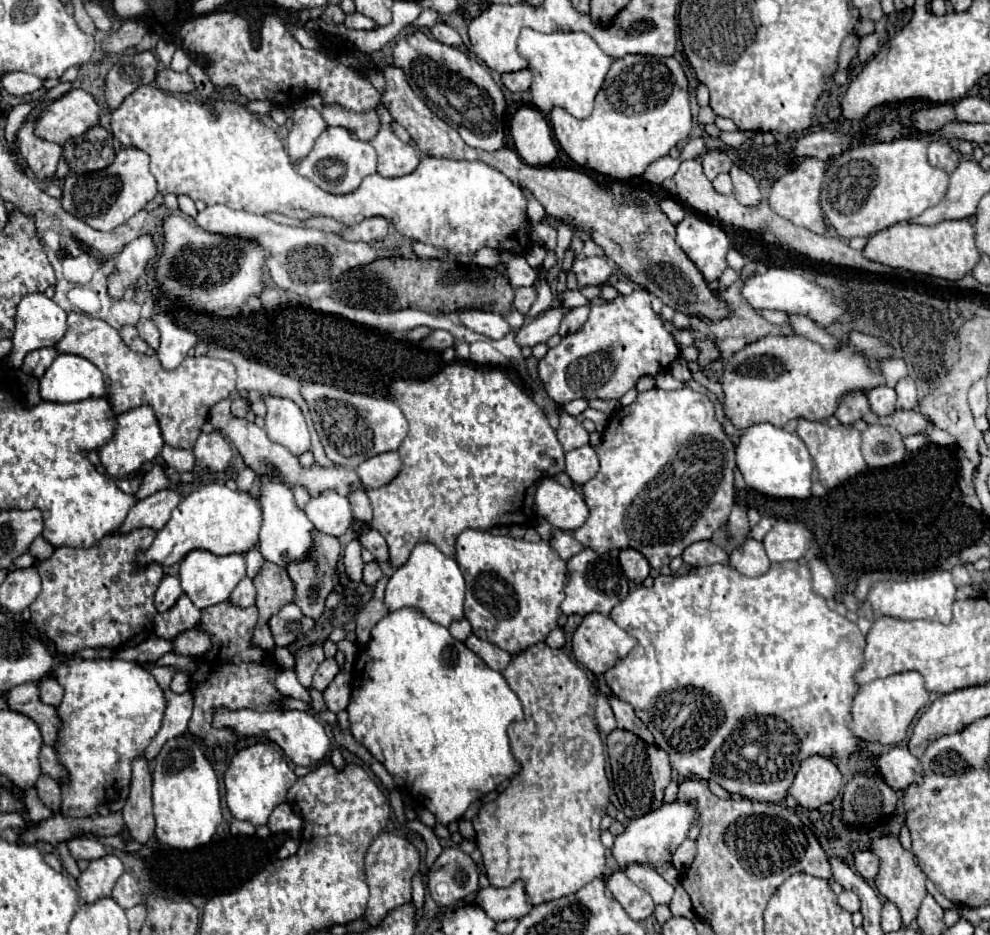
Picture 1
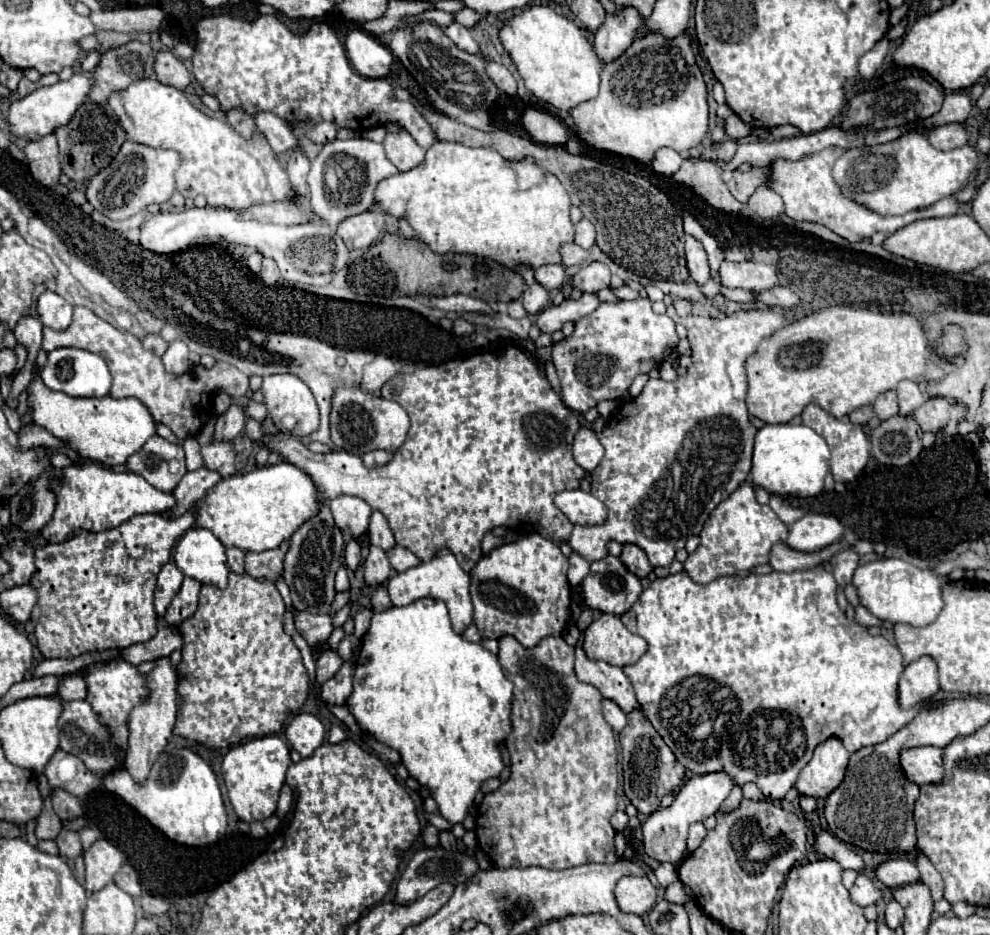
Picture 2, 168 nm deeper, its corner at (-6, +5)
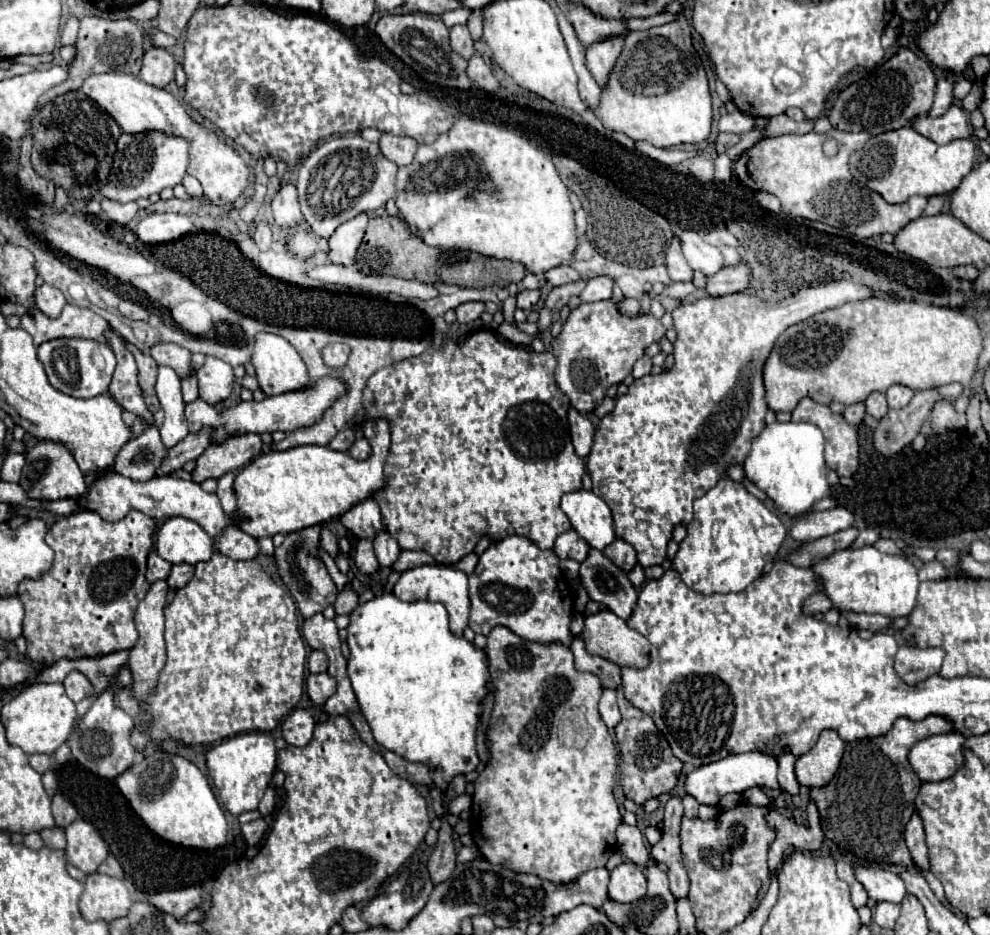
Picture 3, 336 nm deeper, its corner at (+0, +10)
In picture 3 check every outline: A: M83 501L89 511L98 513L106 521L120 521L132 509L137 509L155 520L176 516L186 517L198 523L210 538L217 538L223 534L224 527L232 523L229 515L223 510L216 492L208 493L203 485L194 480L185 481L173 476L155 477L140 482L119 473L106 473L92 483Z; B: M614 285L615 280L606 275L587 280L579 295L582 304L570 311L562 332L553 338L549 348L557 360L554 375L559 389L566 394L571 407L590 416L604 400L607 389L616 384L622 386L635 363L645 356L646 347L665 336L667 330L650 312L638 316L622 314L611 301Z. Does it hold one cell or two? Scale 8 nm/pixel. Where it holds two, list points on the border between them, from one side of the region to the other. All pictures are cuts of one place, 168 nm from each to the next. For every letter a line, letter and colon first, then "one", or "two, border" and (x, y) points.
A: one
B: two, border (610, 300), (602, 299), (582, 302)

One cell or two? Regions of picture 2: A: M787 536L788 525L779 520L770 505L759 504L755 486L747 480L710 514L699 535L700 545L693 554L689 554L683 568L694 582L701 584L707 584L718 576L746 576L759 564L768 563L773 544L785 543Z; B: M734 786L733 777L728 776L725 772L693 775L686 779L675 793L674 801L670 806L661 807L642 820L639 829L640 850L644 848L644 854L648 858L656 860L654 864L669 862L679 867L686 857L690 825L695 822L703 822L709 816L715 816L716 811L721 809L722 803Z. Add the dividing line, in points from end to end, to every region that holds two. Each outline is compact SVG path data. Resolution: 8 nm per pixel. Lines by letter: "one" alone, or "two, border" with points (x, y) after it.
A: one
B: one

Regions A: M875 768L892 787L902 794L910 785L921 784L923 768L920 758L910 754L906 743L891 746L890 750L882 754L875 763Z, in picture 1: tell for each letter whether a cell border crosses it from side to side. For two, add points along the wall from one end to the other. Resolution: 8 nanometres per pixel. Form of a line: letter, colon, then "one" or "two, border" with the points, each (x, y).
A: one

